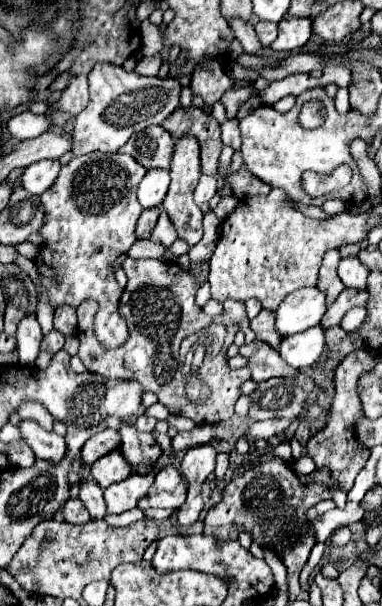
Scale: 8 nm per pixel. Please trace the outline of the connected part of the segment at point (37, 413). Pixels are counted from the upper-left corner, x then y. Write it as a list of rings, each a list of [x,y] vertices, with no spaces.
[[[33,401],[23,403],[23,405],[19,407],[19,417],[21,417],[21,419],[33,419],[33,421],[37,421],[43,429],[47,429],[47,431],[53,429],[53,417],[51,417],[49,411],[47,411],[43,405],[39,405],[39,403],[33,403]]]

